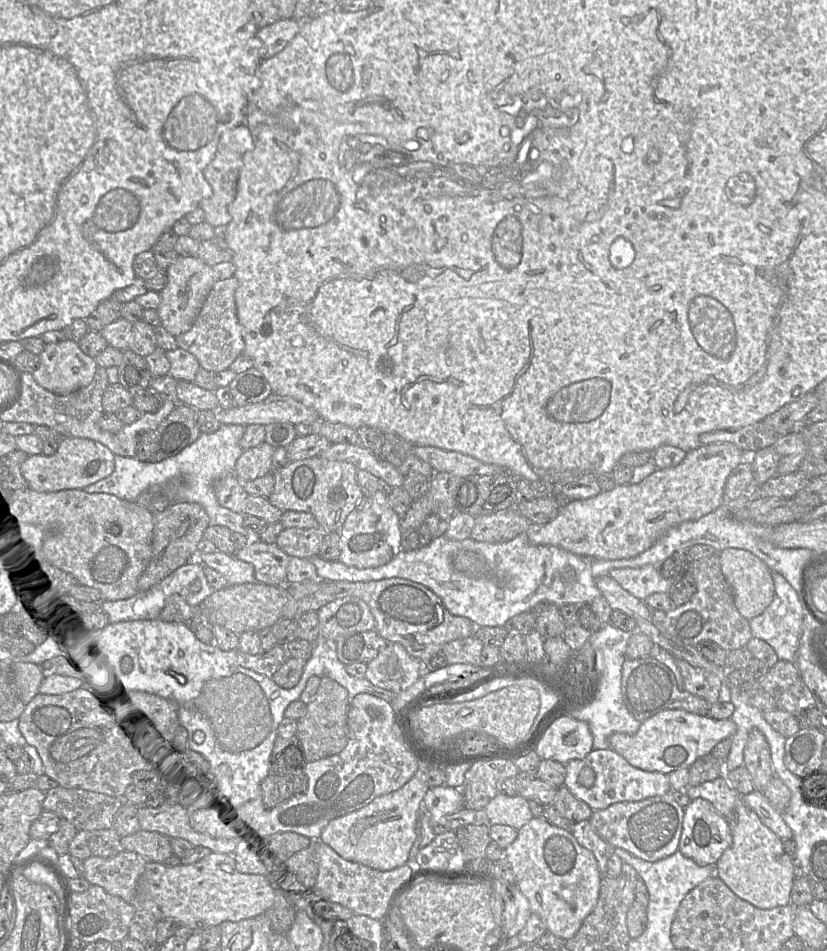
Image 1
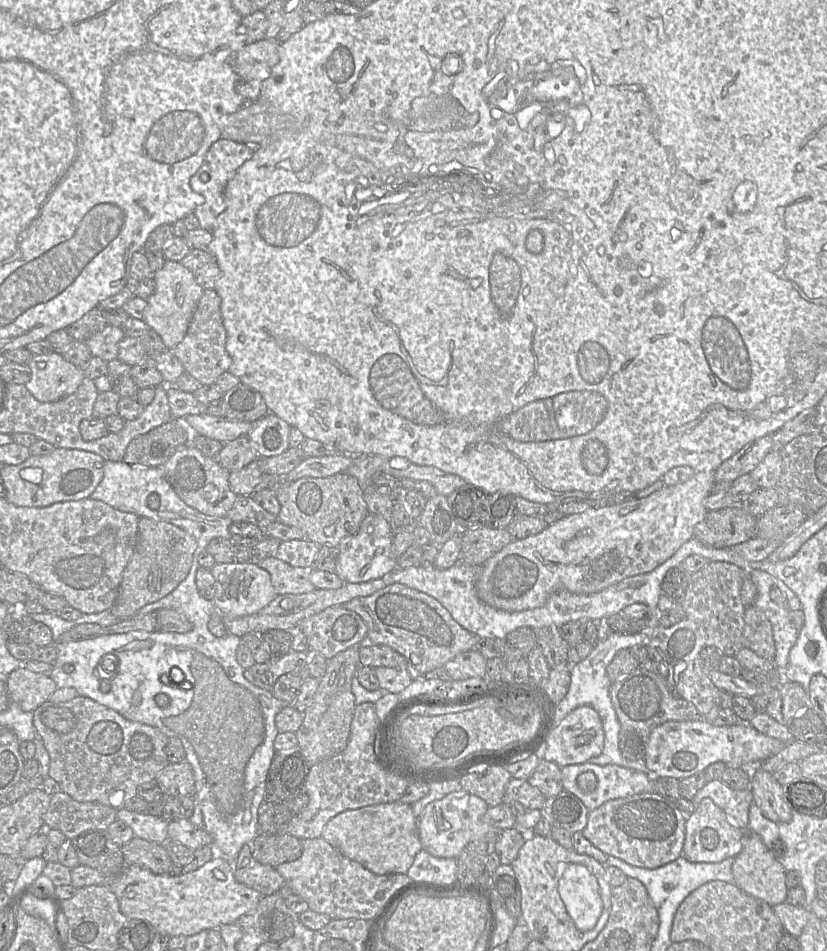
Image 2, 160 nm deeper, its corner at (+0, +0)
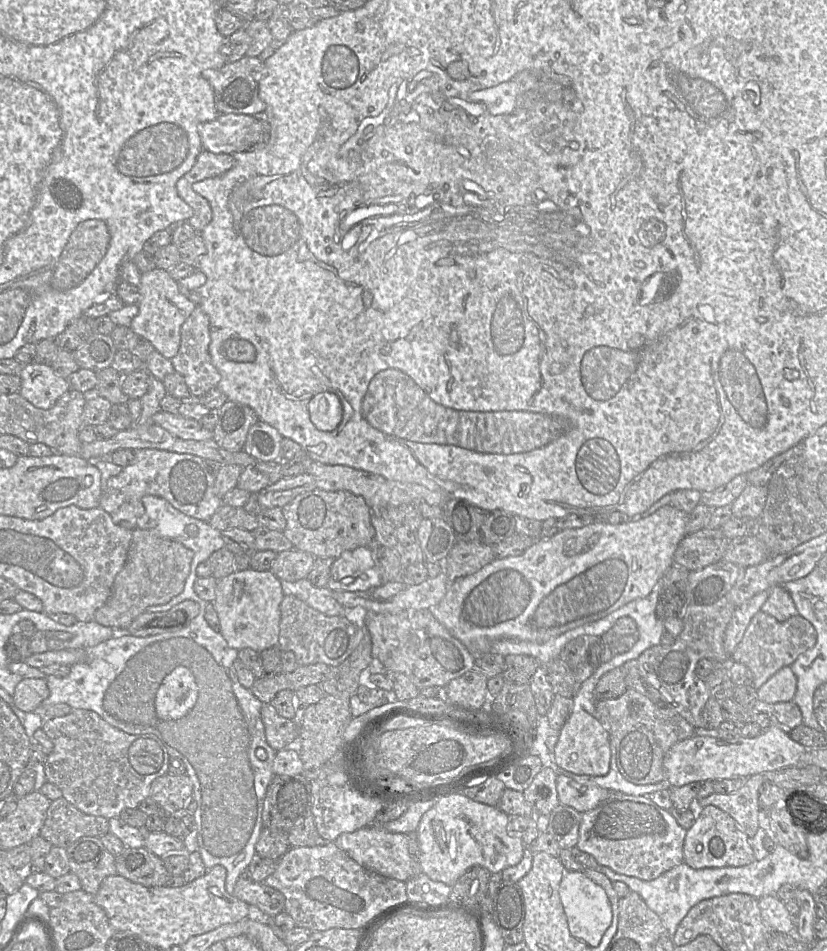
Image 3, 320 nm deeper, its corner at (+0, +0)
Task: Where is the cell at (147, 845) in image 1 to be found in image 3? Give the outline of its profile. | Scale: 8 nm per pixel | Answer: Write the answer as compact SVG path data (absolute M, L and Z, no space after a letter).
M125 847L119 855L115 856L115 865L118 875L146 887L165 886L170 877L162 859L145 847Z

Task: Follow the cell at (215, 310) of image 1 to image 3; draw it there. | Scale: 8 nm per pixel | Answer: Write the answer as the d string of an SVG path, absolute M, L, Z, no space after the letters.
M196 305L181 327L178 353L171 359L175 372L183 376L190 394L201 397L217 387L221 375L209 354L210 323L206 313Z

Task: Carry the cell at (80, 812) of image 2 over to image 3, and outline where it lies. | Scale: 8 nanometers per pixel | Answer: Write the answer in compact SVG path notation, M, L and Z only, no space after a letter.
M61 797L51 801L40 835L53 846L67 848L84 836L109 832L108 819L81 812Z

